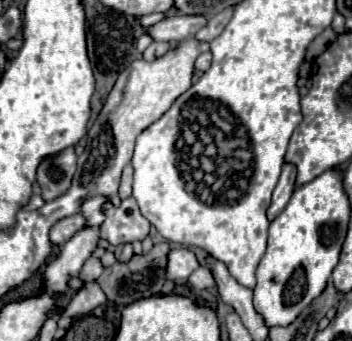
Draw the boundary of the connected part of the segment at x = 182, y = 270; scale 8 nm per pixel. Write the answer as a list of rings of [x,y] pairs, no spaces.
[[[174,248],[168,254],[168,278],[170,280],[186,280],[200,266],[196,254],[188,248]]]

